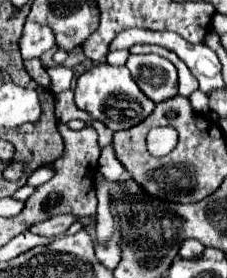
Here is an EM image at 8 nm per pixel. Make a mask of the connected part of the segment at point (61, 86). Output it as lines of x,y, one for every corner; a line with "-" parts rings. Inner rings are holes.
59,64
59,66
49,66
47,72
49,72
49,76
51,76
51,92
59,94
59,92
71,88
73,72
71,72
67,66
63,66
63,64

